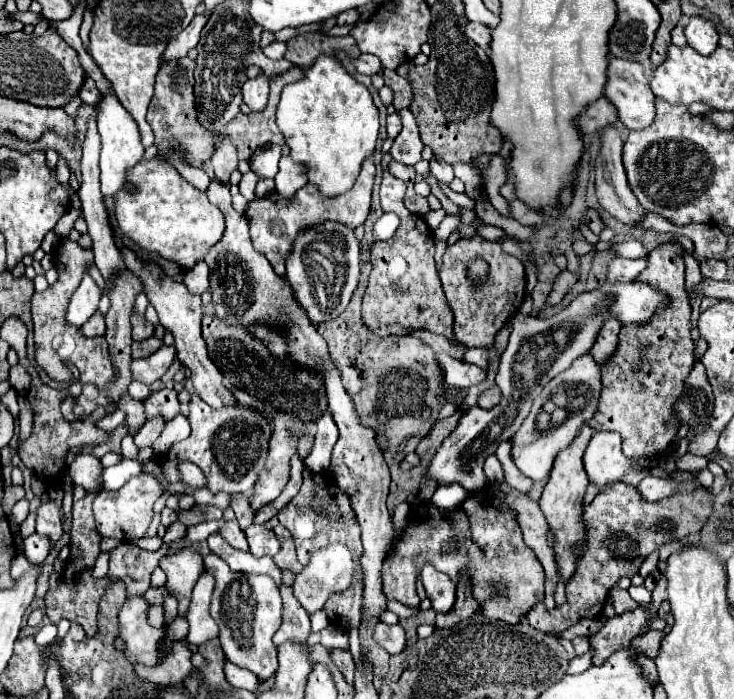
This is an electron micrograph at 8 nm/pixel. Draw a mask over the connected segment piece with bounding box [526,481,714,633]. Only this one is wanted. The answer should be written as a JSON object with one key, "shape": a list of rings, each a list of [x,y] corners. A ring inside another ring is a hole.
{"shape":[[[622,481],[606,485],[606,489],[602,489],[592,503],[584,505],[586,525],[590,525],[588,543],[584,547],[584,555],[578,561],[574,577],[566,585],[566,603],[552,611],[546,611],[544,603],[538,603],[526,615],[528,623],[534,629],[550,633],[564,631],[582,619],[600,617],[606,595],[616,585],[616,581],[620,577],[632,577],[634,573],[638,573],[642,561],[664,543],[696,535],[712,517],[712,503],[714,495],[704,487],[692,493],[672,493],[656,503],[648,503],[638,495],[634,487]]]}

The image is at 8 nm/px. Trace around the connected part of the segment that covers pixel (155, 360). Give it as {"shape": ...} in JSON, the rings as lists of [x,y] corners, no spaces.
{"shape":[[[162,345],[152,357],[132,361],[132,377],[140,383],[152,385],[154,381],[158,381],[168,371],[174,357],[176,357],[174,345]]]}

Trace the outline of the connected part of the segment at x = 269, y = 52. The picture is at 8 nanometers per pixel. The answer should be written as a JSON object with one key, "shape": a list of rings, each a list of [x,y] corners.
{"shape":[[[274,41],[274,43],[270,43],[268,47],[264,47],[262,51],[264,51],[264,55],[266,55],[268,59],[282,59],[284,53],[286,53],[286,43]]]}

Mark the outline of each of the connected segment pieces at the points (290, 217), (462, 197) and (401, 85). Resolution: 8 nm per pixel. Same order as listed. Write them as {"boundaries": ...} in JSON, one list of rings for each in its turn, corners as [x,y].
{"boundaries":[[[[372,157],[364,161],[364,167],[354,183],[354,187],[350,191],[346,191],[344,195],[338,197],[324,197],[320,195],[318,187],[314,185],[304,185],[292,199],[280,199],[280,195],[274,191],[268,197],[262,199],[254,199],[248,209],[246,209],[246,219],[250,223],[250,235],[252,235],[252,243],[258,249],[258,253],[262,253],[270,265],[274,267],[274,271],[284,277],[286,275],[286,259],[292,253],[292,245],[294,239],[298,237],[298,233],[318,227],[322,225],[322,221],[342,221],[342,225],[356,229],[358,225],[362,225],[370,213],[370,195],[372,195],[372,183],[374,183],[374,161]]],[[[440,183],[440,187],[442,187],[442,191],[444,191],[444,194],[457,206],[463,207],[465,209],[469,209],[471,211],[474,211],[474,205],[476,204],[476,201],[473,199],[470,199],[465,193],[454,193],[449,186],[442,185]]],[[[380,69],[378,71],[378,75],[384,75],[384,71],[386,71],[386,85],[394,91],[394,107],[396,109],[404,109],[404,107],[408,107],[410,105],[410,101],[412,101],[412,89],[410,89],[410,83],[404,79],[404,77],[400,77],[396,71],[388,71],[388,69]]]]}

